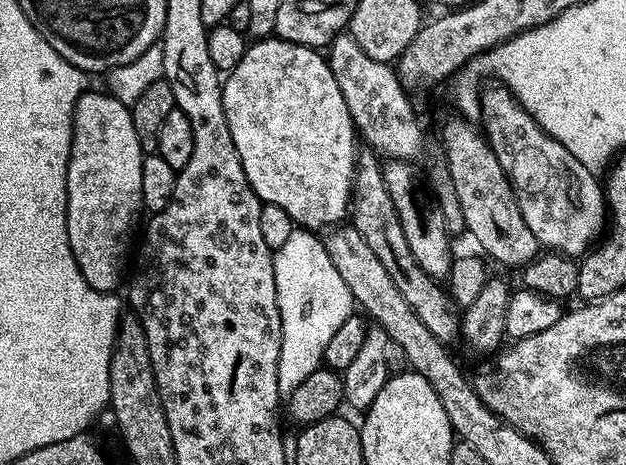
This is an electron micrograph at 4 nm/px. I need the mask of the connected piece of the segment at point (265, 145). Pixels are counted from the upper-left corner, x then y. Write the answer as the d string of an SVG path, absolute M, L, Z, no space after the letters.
M274 35L252 40L247 46L245 55L241 55L241 63L237 63L237 67L233 67L231 72L226 74L223 81L223 106L225 119L229 123L229 135L233 135L233 147L237 147L237 155L241 155L241 167L245 167L245 179L249 179L253 191L262 204L282 207L289 214L289 219L295 221L296 226L307 231L320 231L319 229L326 230L328 227L338 226L348 216L351 204L351 184L355 178L357 130L349 115L345 95L341 95L341 87L337 87L337 79L333 79L333 71L328 58L320 50L282 41L280 37Z

